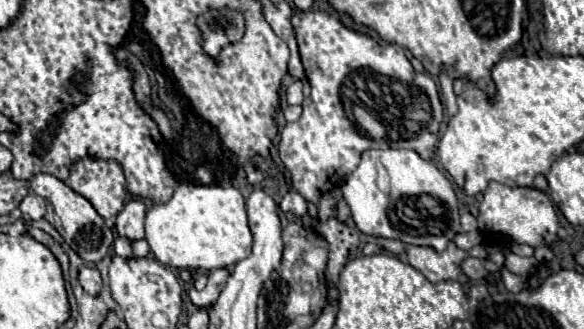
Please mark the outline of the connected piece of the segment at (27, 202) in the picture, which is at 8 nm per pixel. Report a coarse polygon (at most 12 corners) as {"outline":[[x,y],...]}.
{"outline":[[29,192],[19,204],[27,224],[43,218],[45,200]]}

